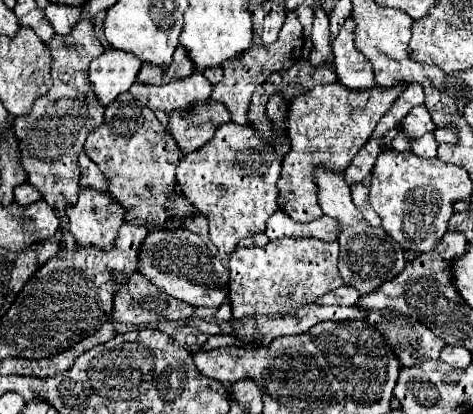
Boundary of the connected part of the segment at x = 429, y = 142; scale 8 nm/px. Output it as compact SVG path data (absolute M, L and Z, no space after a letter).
M433 132L425 134L419 140L413 142L411 150L417 154L417 156L423 156L423 158L433 158L437 155L437 140Z

